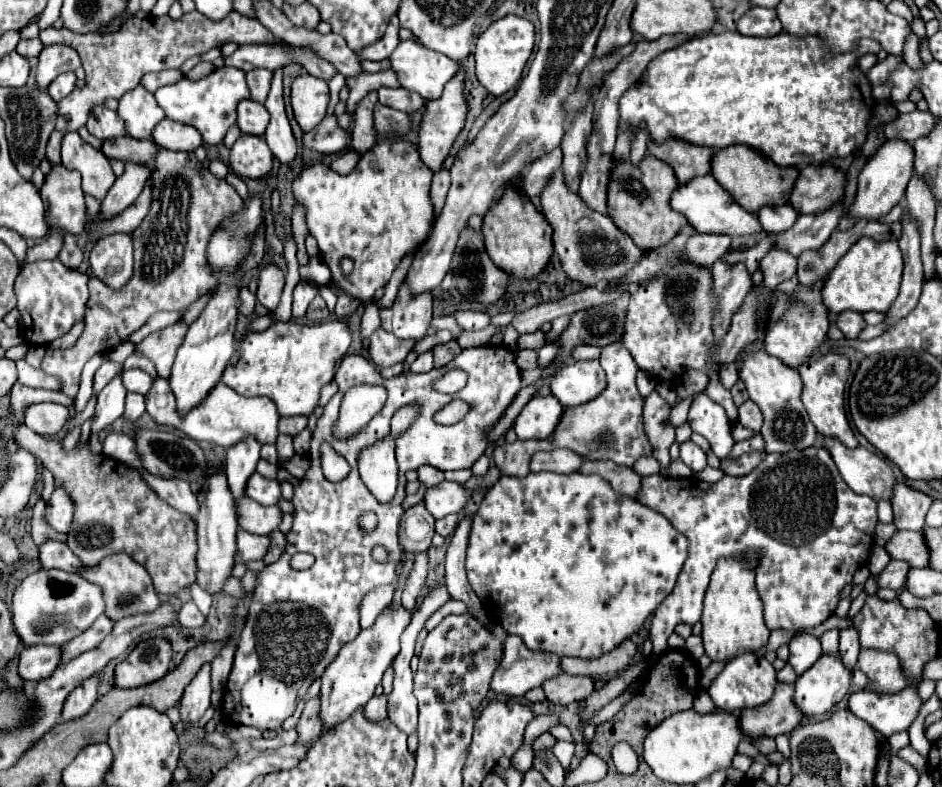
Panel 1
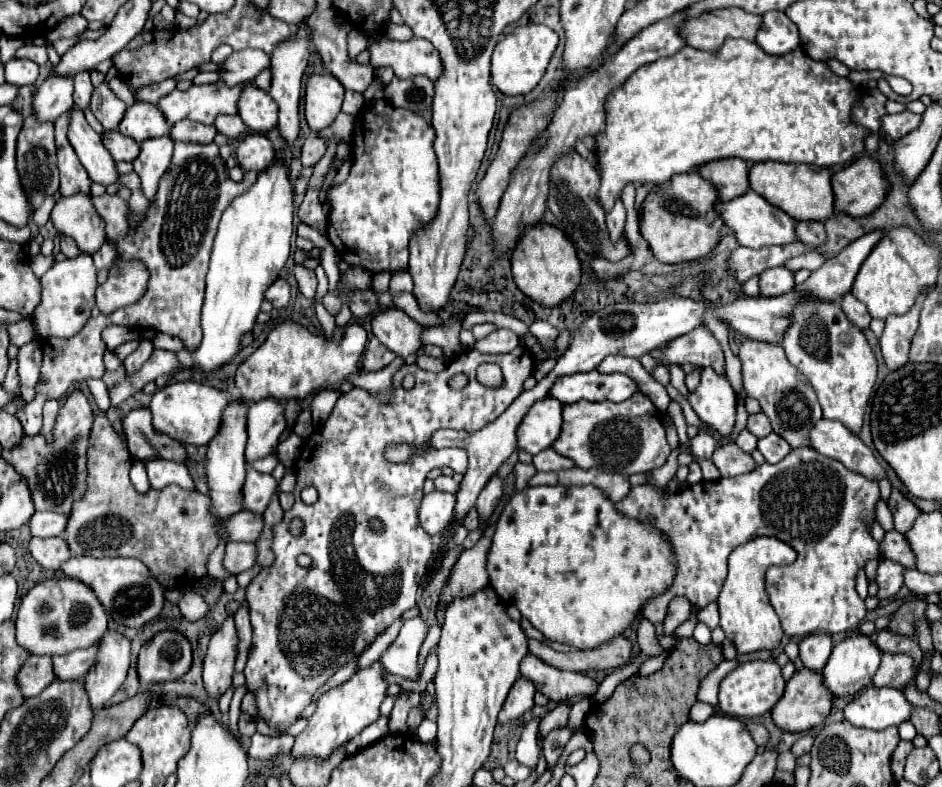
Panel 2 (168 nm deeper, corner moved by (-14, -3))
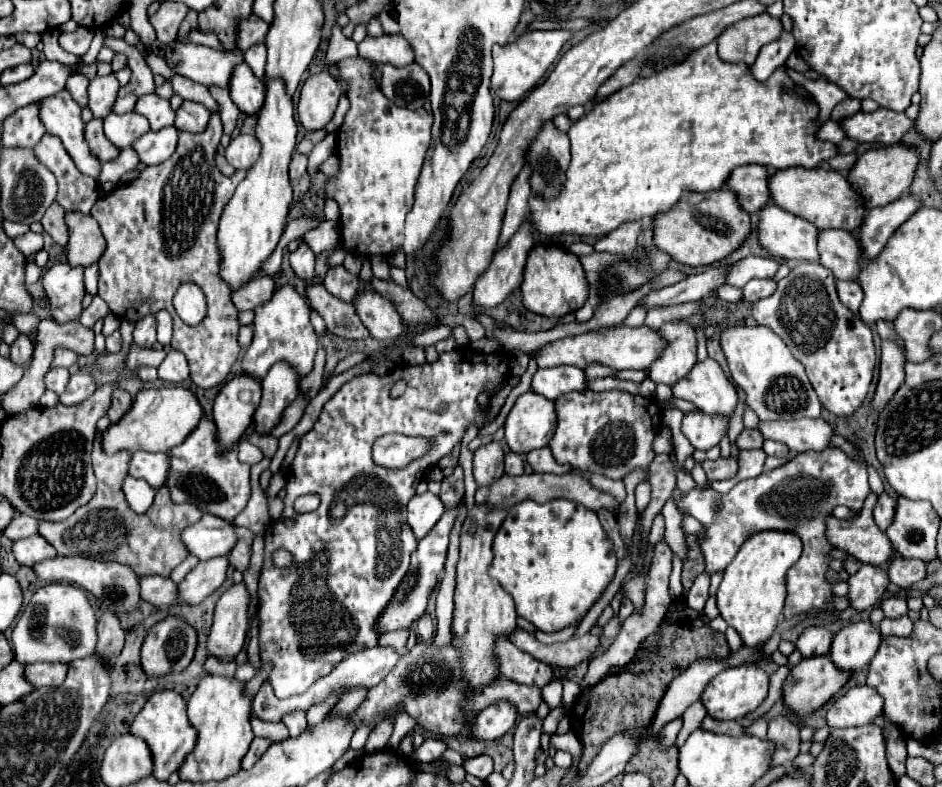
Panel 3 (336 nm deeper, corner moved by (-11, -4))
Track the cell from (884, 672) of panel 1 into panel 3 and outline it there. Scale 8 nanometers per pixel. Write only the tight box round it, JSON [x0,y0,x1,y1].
[881,617,913,637]

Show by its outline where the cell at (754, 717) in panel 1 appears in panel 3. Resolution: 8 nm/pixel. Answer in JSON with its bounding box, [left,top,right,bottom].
[783,657,849,717]

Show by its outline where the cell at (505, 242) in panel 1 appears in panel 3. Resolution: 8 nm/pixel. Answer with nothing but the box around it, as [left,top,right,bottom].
[521,243,587,317]

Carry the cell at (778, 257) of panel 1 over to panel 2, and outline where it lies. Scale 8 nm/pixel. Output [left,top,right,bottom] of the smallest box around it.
[760,266,794,298]

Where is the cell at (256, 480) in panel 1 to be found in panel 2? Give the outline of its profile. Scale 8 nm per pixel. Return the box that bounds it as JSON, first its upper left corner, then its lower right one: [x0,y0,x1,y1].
[242,466,278,514]

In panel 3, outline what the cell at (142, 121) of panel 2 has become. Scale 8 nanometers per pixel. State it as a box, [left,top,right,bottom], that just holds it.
[105,111,149,149]

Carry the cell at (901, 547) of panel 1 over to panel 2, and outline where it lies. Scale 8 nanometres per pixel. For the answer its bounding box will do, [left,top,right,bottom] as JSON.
[880,530,916,568]

